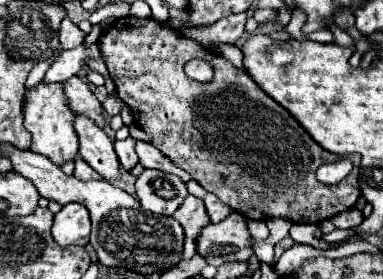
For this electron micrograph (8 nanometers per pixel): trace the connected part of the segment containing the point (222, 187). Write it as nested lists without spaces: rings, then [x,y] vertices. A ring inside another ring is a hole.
[[[121,17],[99,35],[97,45],[119,97],[133,111],[135,125],[153,139],[153,145],[159,147],[161,153],[165,153],[177,167],[185,169],[191,179],[217,195],[233,211],[257,221],[283,217],[293,223],[321,223],[357,203],[361,195],[357,181],[361,157],[357,153],[345,155],[351,159],[353,171],[341,183],[319,183],[315,171],[323,163],[335,161],[335,155],[321,149],[309,137],[309,133],[305,133],[305,129],[301,129],[301,125],[297,125],[297,121],[281,105],[261,91],[261,87],[255,85],[255,81],[243,69],[237,69],[221,55],[207,51],[197,41],[183,37],[179,31],[155,21],[153,17]],[[195,57],[213,63],[215,77],[211,83],[197,83],[185,75],[185,63]]]

